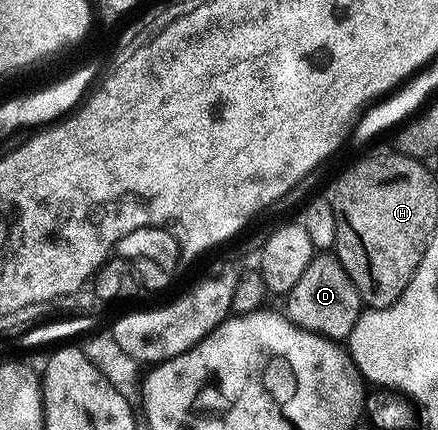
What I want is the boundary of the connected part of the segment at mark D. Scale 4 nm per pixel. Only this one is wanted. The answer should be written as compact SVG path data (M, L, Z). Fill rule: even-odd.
M317 254L313 261L303 270L299 282L284 297L284 315L288 316L296 328L326 336L329 340L348 341L355 322L361 317L363 305L359 290L355 290L355 282L343 270L336 255Z

